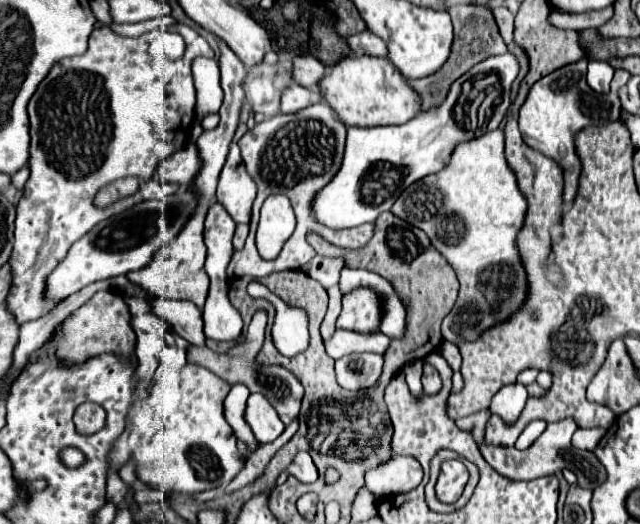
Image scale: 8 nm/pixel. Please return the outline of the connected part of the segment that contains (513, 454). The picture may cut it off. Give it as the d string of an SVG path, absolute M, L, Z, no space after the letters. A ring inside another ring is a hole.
M479 410L479 412L471 414L471 416L465 416L465 418L455 420L455 424L461 430L469 430L473 434L473 438L477 442L483 458L501 476L519 482L519 480L533 480L533 478L539 478L539 476L551 476L551 474L563 470L563 468L569 468L569 470L573 470L579 476L579 482L581 484L587 484L587 486L593 484L593 488L595 488L597 486L597 480L601 480L601 484L605 482L605 476L607 474L603 470L603 464L595 458L593 452L583 452L583 450L595 450L595 444L599 444L599 440L603 438L605 430L601 430L601 428L579 428L577 430L575 422L571 418L567 418L567 420L549 424L547 430L527 450L517 450L517 448L501 448L501 446L485 444L484 432L489 416L491 416L489 410ZM572 436L573 446L575 448L571 446ZM577 448L581 448L581 450L577 450Z

